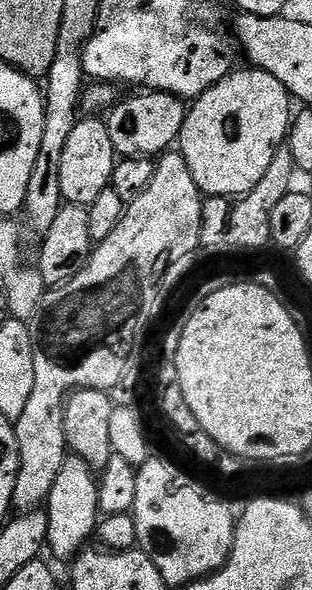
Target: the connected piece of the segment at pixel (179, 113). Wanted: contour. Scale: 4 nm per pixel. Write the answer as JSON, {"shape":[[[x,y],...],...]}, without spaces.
{"shape":[[[142,91],[137,95],[139,97],[130,97],[127,101],[119,100],[109,110],[110,117],[105,118],[108,135],[112,139],[114,152],[119,158],[154,159],[165,154],[177,142],[180,131],[184,127],[188,105],[183,98],[173,97],[170,93]]]}

